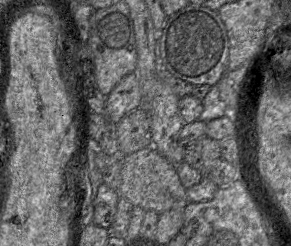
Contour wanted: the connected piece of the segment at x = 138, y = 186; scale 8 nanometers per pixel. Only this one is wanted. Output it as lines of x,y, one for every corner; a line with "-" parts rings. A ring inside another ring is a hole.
153,146
142,148
124,157
121,184
116,191
133,206
141,207
145,211
153,210
159,214
172,209
184,209
190,202
186,190
179,179
176,165

